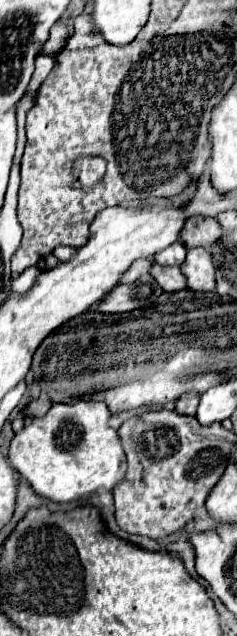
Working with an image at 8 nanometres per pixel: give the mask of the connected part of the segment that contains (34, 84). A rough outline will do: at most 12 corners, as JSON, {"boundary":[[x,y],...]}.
{"boundary":[[37,56],[29,92],[37,92],[55,64],[53,56]]}

